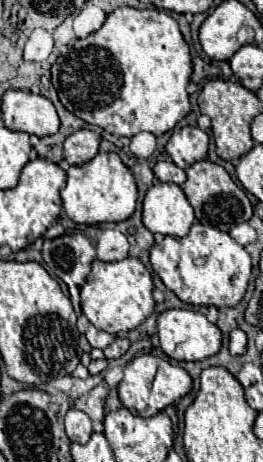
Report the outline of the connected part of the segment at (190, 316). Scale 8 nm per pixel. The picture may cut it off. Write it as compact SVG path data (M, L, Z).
M168 309L158 317L158 337L160 349L174 361L202 361L218 353L222 345L220 329L210 323L202 313L192 309Z

